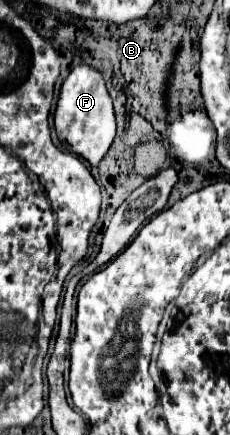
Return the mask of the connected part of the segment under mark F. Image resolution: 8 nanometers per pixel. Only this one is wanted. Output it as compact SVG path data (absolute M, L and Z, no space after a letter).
M86 63L76 65L70 75L64 79L58 107L54 115L54 127L58 139L68 145L68 149L80 157L84 157L90 165L98 165L106 151L110 149L116 135L116 119L110 93L106 89L106 81L102 73Z

